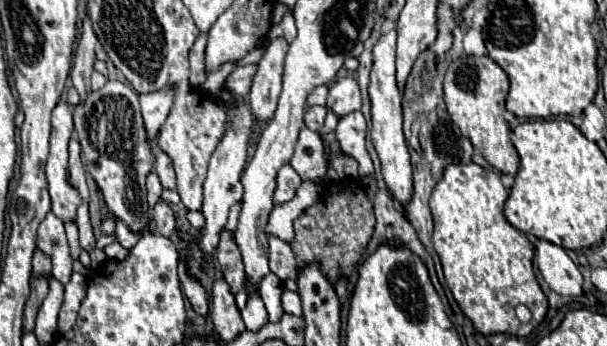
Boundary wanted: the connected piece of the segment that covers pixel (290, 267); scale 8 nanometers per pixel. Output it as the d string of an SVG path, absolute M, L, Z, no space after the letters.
M273 234L269 236L269 268L281 280L297 278L297 264L295 264L295 254L291 246L281 238L275 238Z

